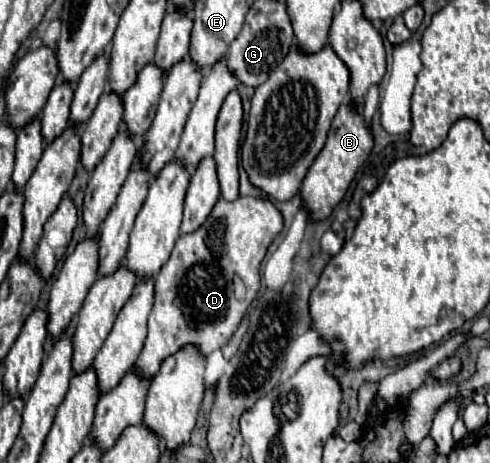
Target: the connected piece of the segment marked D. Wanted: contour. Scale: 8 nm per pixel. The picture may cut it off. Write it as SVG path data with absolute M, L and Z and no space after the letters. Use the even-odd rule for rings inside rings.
M239 197L233 203L219 199L209 219L195 233L181 235L177 239L169 261L155 277L155 303L149 313L147 339L135 361L139 377L153 381L153 377L159 373L161 361L165 361L165 357L177 353L177 349L185 345L195 345L203 357L209 357L209 353L221 349L233 337L251 301L257 297L261 285L259 265L267 253L267 247L281 229L283 229L283 217L271 201L265 201L261 197ZM237 283L243 285L243 291L237 289Z

